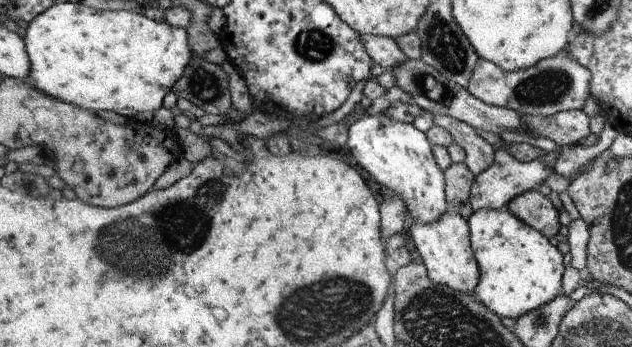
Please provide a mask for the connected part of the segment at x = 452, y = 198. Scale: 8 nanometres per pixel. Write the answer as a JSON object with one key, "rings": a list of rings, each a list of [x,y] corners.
{"rings":[[[452,163],[451,167],[444,171],[444,178],[447,201],[450,203],[451,208],[458,209],[468,201],[475,176],[467,167],[467,164]]]}

